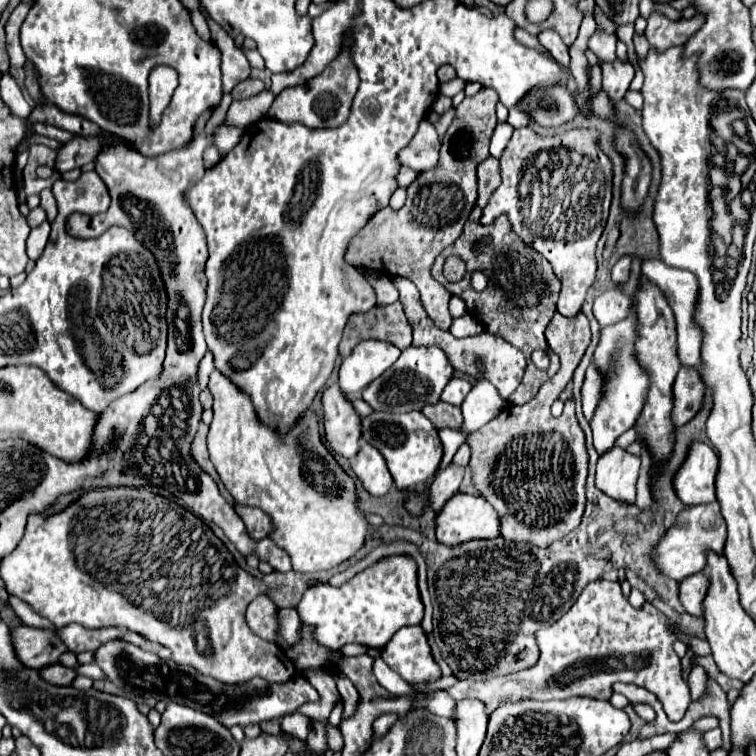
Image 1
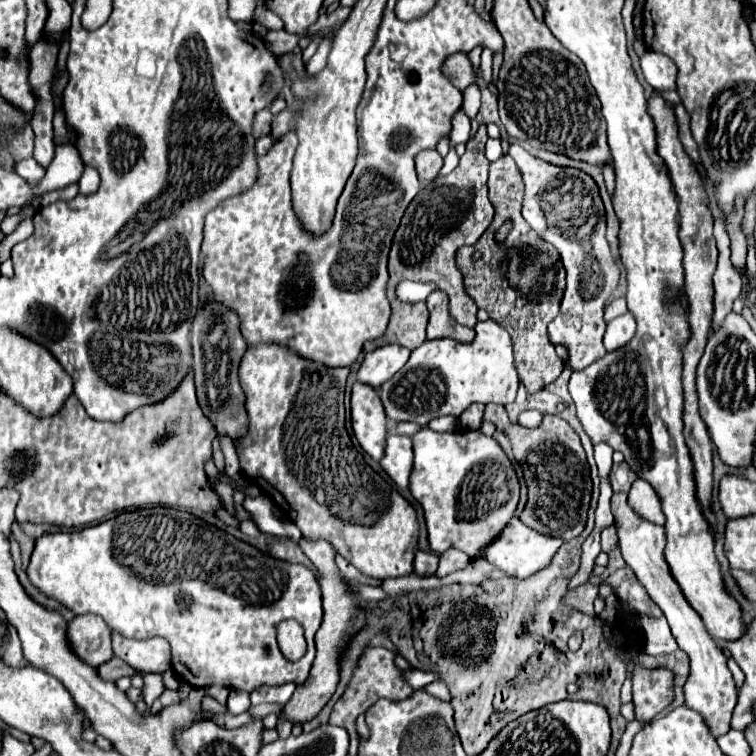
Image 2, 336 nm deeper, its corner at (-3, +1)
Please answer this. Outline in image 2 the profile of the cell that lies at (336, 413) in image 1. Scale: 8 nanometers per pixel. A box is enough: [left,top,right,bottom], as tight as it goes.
[352,383,386,461]

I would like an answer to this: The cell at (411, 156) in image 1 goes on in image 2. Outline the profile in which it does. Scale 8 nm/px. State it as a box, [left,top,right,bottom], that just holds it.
[416,149,444,185]

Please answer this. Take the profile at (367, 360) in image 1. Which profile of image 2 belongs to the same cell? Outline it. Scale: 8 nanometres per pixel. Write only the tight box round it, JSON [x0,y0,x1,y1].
[358,345,410,387]

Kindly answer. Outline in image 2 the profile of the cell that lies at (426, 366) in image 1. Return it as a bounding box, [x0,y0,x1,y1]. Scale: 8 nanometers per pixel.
[380,321,520,427]

